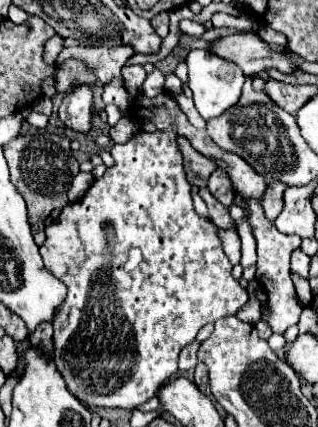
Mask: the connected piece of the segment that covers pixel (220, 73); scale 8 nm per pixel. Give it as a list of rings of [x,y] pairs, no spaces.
[[[190,49],[186,55],[186,65],[188,65],[188,85],[192,89],[194,105],[206,121],[220,117],[224,111],[228,111],[232,105],[236,105],[240,101],[242,85],[244,85],[246,77],[236,63],[226,61],[226,59],[210,53],[210,51]]]

